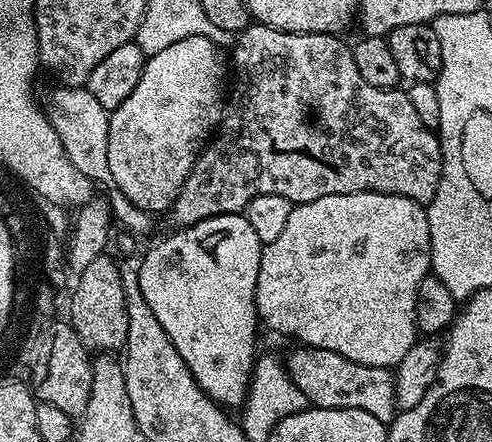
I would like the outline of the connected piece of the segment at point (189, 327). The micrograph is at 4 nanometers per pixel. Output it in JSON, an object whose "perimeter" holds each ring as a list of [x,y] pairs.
{"perimeter":[[[226,213],[210,217],[204,221],[199,221],[196,225],[188,225],[180,228],[179,233],[172,237],[167,237],[164,241],[159,241],[143,257],[143,262],[138,262],[137,268],[140,277],[141,294],[145,297],[145,302],[157,317],[157,323],[165,329],[165,333],[172,340],[173,347],[177,349],[181,359],[188,365],[193,379],[210,397],[224,407],[242,406],[244,399],[247,398],[247,388],[251,382],[251,372],[255,366],[257,350],[255,350],[255,325],[257,326],[257,314],[255,311],[255,288],[257,287],[257,271],[261,267],[261,255],[263,254],[263,244],[257,239],[257,231],[249,227],[246,216],[243,213]]]}

